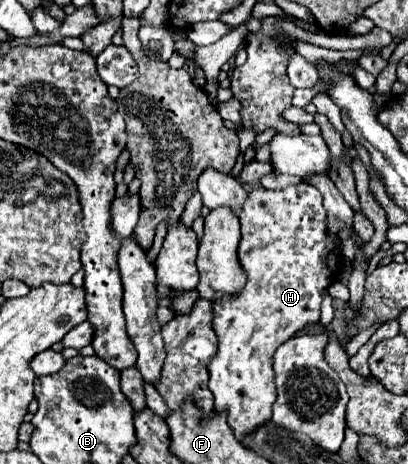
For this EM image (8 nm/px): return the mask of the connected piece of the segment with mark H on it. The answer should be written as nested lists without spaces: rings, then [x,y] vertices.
[[[311,184],[287,186],[283,190],[267,190],[257,186],[249,192],[243,204],[239,262],[247,272],[247,286],[239,296],[221,296],[213,302],[213,330],[219,338],[219,350],[209,364],[209,390],[215,396],[215,412],[225,412],[235,436],[243,440],[271,420],[271,406],[277,398],[273,382],[273,352],[287,342],[295,332],[303,330],[307,322],[319,322],[321,292],[331,284],[331,278],[339,272],[337,260],[341,258],[339,242],[327,232],[325,208],[321,192]]]

